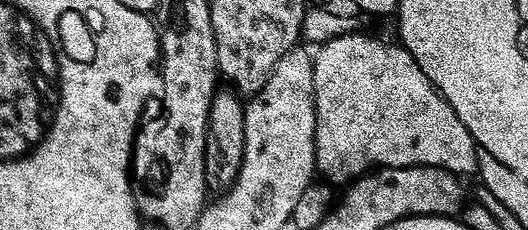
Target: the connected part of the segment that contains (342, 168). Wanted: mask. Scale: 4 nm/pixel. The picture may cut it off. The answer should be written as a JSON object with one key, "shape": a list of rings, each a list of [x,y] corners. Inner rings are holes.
{"shape":[[[373,35],[338,36],[315,52],[317,172],[332,185],[351,184],[373,169],[385,167],[437,167],[457,177],[475,176],[478,148],[470,129],[462,125],[458,113],[454,113],[403,45],[383,43]]]}

